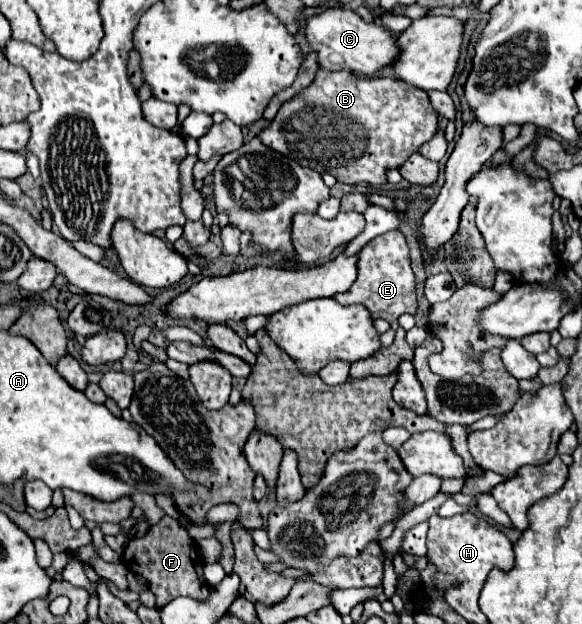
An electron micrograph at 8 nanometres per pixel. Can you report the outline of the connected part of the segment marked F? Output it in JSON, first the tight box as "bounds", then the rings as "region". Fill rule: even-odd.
{"bounds":[124,516,210,608],"region":[[[164,516],[158,524],[154,524],[148,536],[130,538],[124,548],[124,564],[134,574],[140,574],[148,580],[148,588],[156,596],[156,608],[166,606],[176,596],[190,596],[196,600],[204,600],[210,594],[210,586],[202,574],[202,558],[196,550],[194,540],[188,532],[178,524],[178,520]]]}

